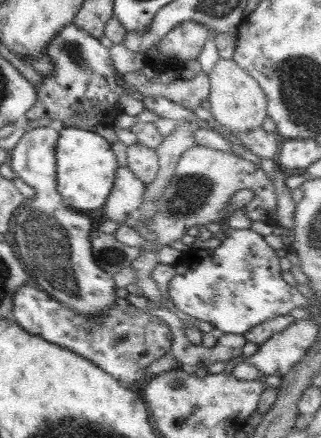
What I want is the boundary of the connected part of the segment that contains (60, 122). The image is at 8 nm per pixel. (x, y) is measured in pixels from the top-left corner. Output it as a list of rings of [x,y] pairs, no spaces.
[[[73,22],[65,25],[63,29],[48,43],[46,54],[54,65],[53,75],[44,78],[43,89],[37,92],[36,102],[25,115],[26,121],[33,119],[43,119],[49,117],[55,124],[53,127],[59,131],[61,128],[80,127],[81,129],[91,130],[97,124],[110,125],[117,115],[123,113],[119,108],[117,100],[120,95],[127,93],[122,87],[118,87],[115,80],[123,78],[113,66],[109,48],[103,46],[99,40],[89,35],[84,29],[79,29]]]

